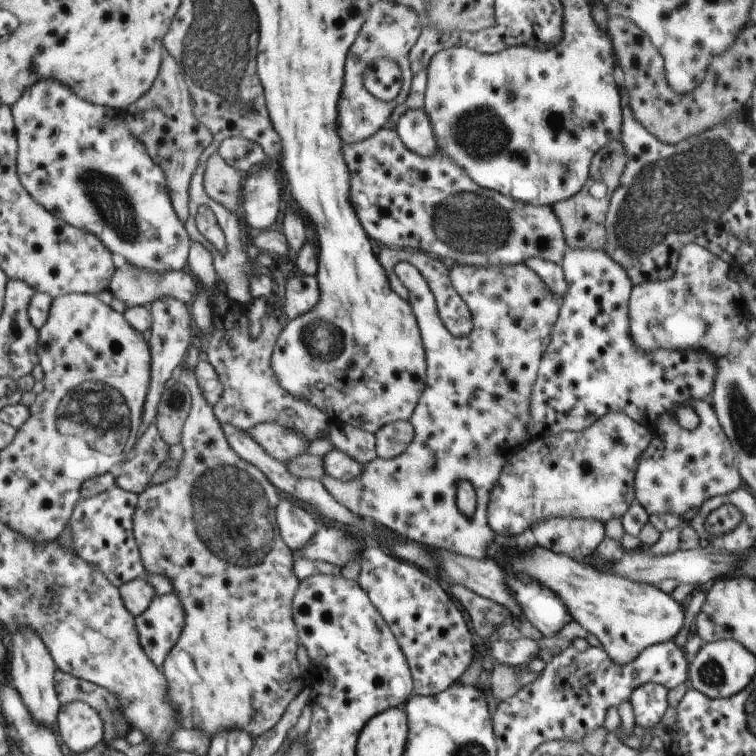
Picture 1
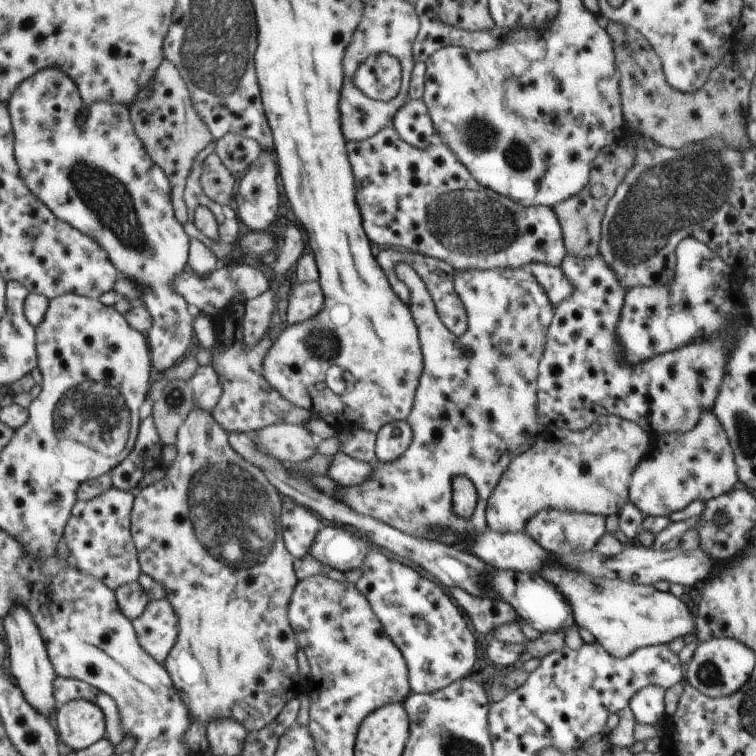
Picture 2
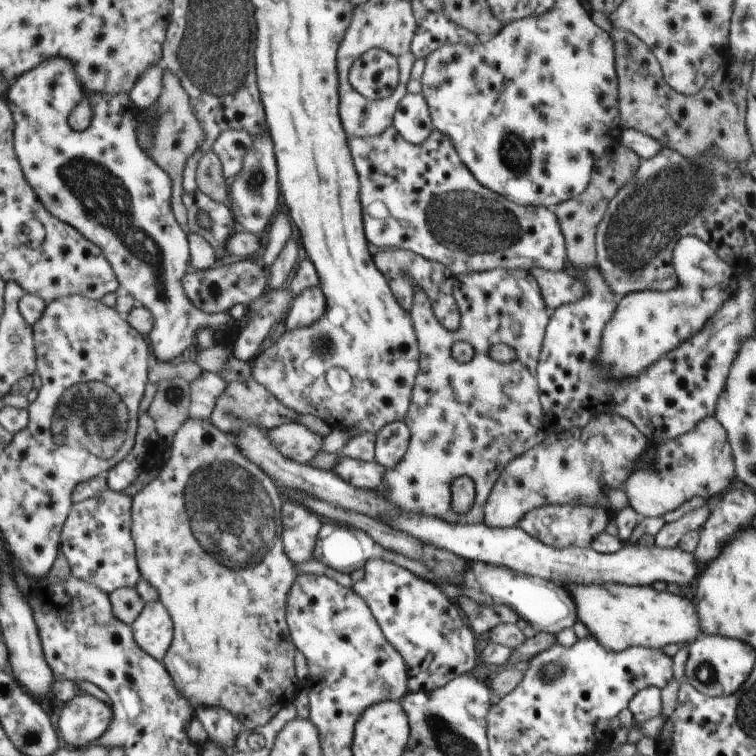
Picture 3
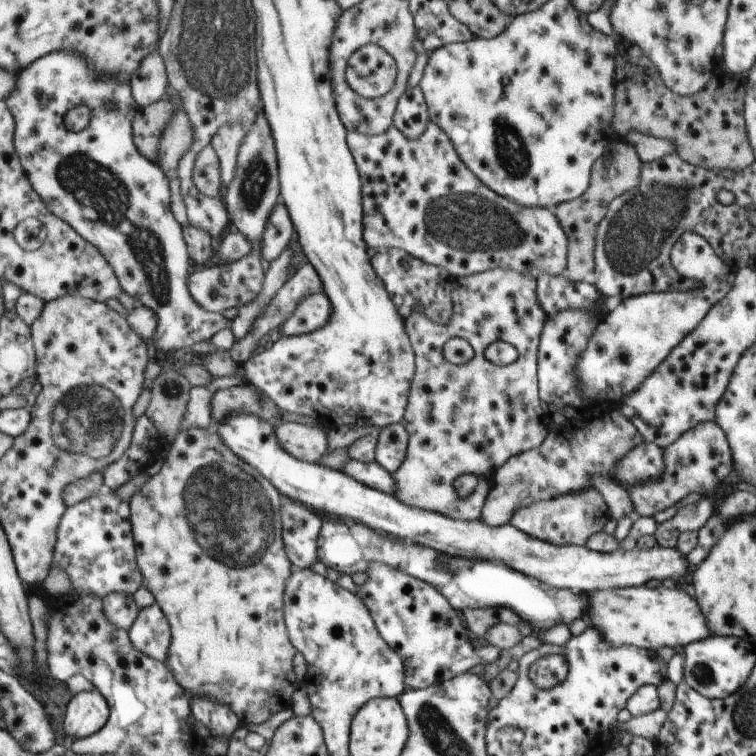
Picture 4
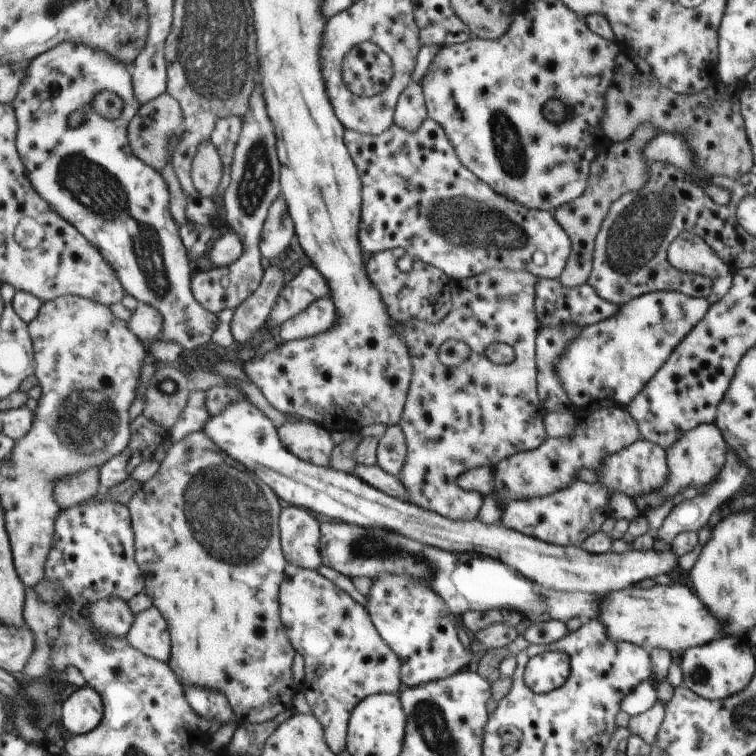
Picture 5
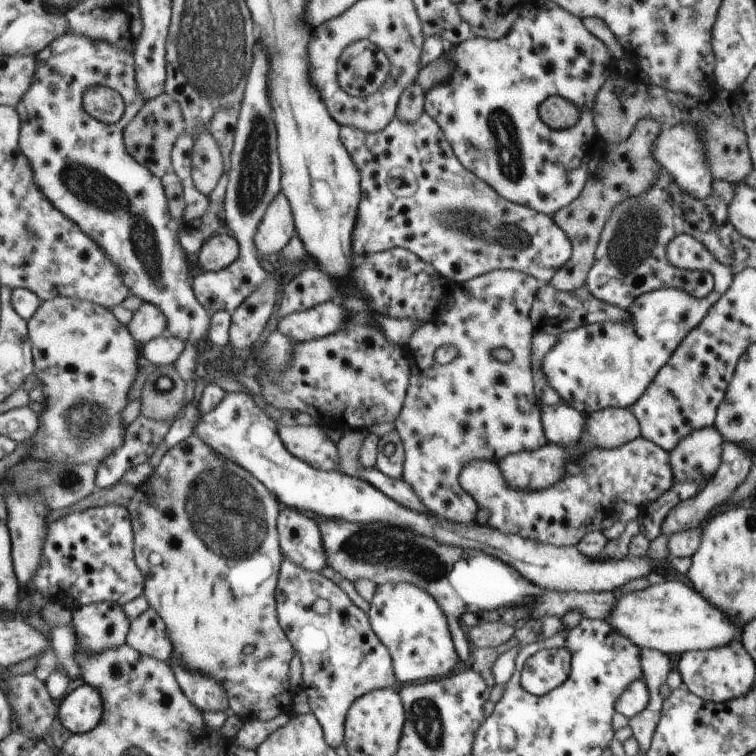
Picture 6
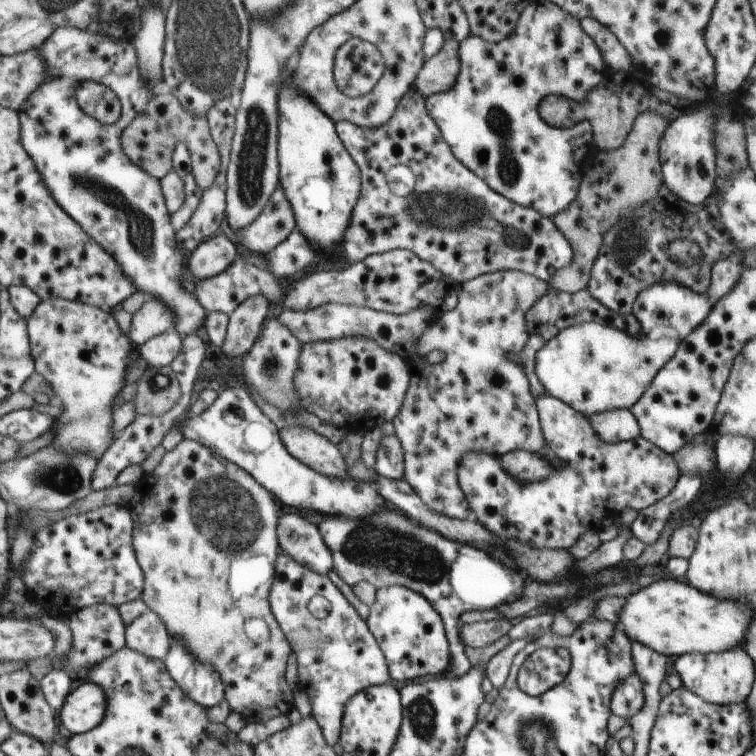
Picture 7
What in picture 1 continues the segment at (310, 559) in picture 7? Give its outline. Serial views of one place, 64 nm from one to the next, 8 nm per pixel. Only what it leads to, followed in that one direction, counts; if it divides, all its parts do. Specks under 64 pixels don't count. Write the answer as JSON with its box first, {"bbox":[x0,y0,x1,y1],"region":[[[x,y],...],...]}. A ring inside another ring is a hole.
{"bbox":[275,497,318,552],"region":[[[284,497],[281,502],[278,502],[275,510],[279,523],[279,534],[283,537],[283,542],[294,552],[299,550],[303,544],[311,541],[311,538],[318,530],[318,523],[300,504],[292,503],[289,498]]]}

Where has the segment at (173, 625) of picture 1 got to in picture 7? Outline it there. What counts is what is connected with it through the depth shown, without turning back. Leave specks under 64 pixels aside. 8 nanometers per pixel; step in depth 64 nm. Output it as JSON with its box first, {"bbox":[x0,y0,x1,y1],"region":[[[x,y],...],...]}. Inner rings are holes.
{"bbox":[126,608,171,660],"region":[[[150,608],[126,630],[127,647],[159,660],[165,660],[171,652],[171,641],[166,623]]]}

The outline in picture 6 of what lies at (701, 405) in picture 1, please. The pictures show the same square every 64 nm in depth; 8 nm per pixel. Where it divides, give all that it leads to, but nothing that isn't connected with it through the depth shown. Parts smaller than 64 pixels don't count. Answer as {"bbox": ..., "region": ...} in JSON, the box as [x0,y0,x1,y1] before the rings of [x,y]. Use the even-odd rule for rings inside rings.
{"bbox":[668,426,721,484],"region":[[[711,426],[684,437],[668,452],[674,484],[677,482],[703,482],[719,468],[721,438]]]}

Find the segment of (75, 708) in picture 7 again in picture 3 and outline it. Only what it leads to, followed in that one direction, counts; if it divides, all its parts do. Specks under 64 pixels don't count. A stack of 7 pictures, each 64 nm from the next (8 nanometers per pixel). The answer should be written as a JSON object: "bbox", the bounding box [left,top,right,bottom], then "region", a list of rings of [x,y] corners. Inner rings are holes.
{"bbox":[57,693,113,748],"region":[[[85,693],[65,703],[57,723],[64,742],[83,748],[107,732],[113,717],[112,706]]]}

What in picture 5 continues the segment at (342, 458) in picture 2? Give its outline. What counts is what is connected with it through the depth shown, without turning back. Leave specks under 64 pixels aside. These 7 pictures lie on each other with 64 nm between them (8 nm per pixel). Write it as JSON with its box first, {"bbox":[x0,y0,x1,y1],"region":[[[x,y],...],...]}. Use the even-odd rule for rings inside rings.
{"bbox":[351,464,409,501],"region":[[[356,464],[351,470],[351,474],[376,490],[383,492],[386,496],[397,498],[401,501],[409,501],[408,491],[401,485],[398,478],[387,475],[378,468],[377,464],[372,466]]]}

